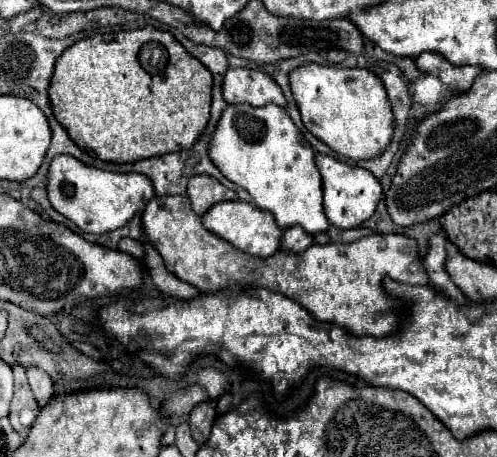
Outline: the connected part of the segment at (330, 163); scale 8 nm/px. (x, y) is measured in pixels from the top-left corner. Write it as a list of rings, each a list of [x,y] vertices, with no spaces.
[[[316,153],[316,163],[324,185],[324,213],[332,225],[336,225],[338,229],[354,229],[374,215],[382,199],[382,185],[374,175],[370,175],[370,171],[340,163],[334,157],[320,153]]]

